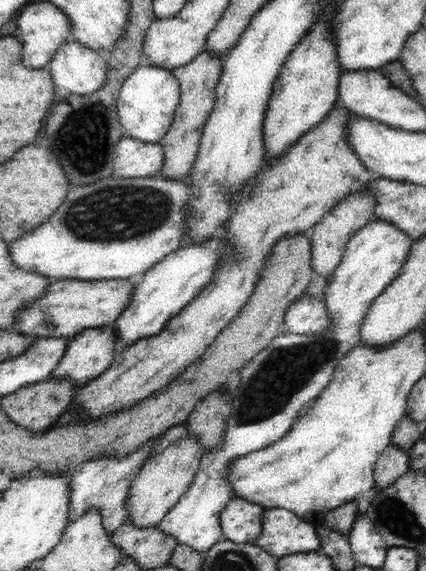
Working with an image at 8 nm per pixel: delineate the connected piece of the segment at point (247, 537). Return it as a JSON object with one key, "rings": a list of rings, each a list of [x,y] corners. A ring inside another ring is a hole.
{"rings":[[[231,499],[220,515],[221,530],[225,540],[237,544],[256,544],[257,537],[262,533],[265,510],[259,504],[253,504],[249,500]]]}

